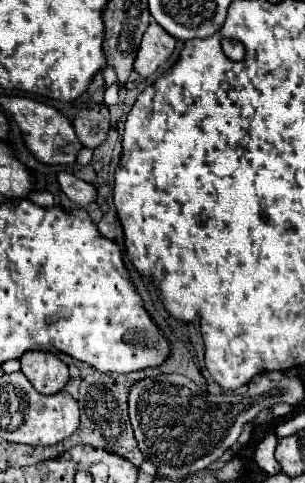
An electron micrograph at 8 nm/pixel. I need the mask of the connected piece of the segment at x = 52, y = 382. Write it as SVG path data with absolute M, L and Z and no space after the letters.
M27 351L21 357L21 371L45 395L61 391L69 379L67 365L47 351Z

